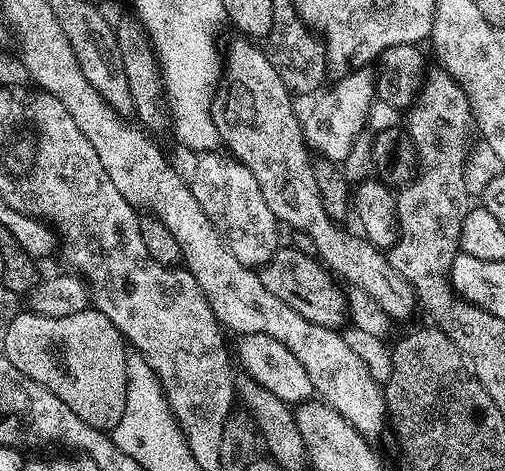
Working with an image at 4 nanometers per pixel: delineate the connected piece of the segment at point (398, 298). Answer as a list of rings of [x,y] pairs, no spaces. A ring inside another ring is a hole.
[[[236,38],[228,48],[228,57],[222,60],[222,75],[217,83],[216,91],[212,94],[212,121],[220,135],[220,144],[235,159],[240,161],[258,182],[258,190],[262,190],[262,198],[266,198],[266,206],[270,206],[270,214],[281,225],[289,224],[289,229],[310,234],[317,247],[316,256],[325,269],[331,273],[341,272],[351,287],[360,287],[369,294],[380,311],[393,321],[402,320],[414,308],[414,293],[410,285],[390,266],[385,253],[366,240],[363,235],[347,236],[341,225],[332,221],[322,210],[322,198],[318,194],[316,169],[310,157],[310,150],[304,143],[303,130],[292,109],[293,93],[278,78],[278,70],[268,60],[267,51],[257,46],[251,39]]]

